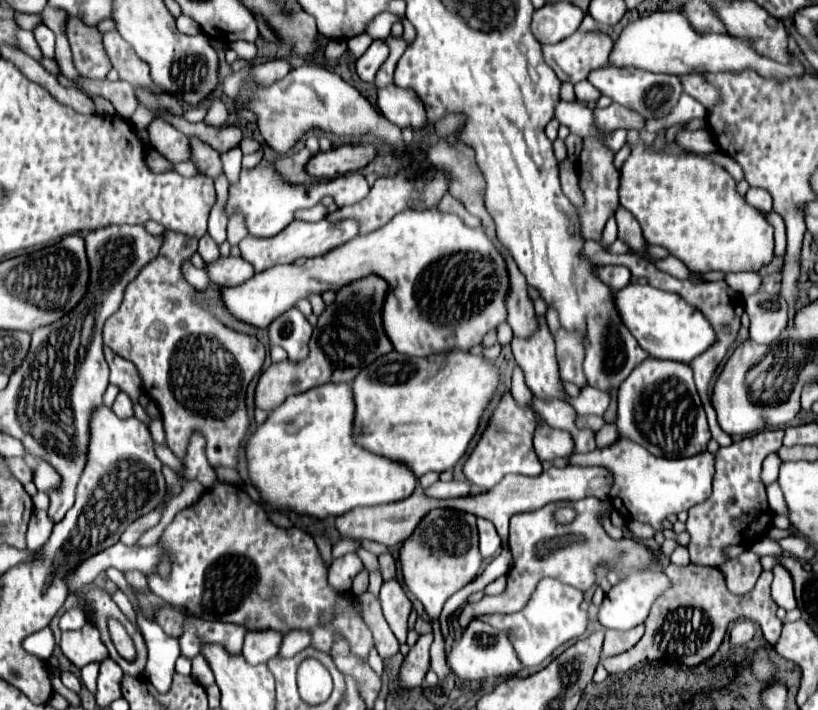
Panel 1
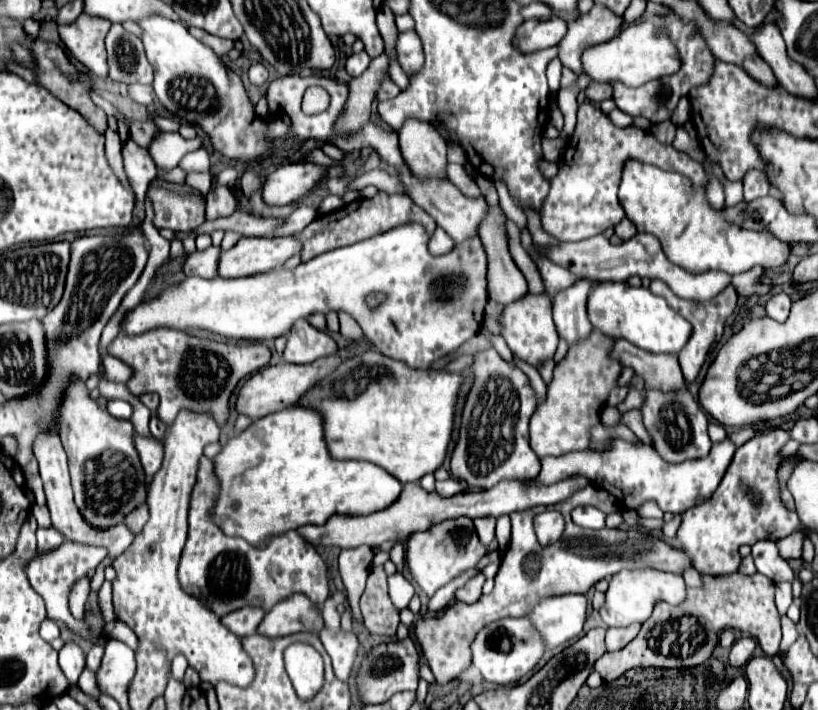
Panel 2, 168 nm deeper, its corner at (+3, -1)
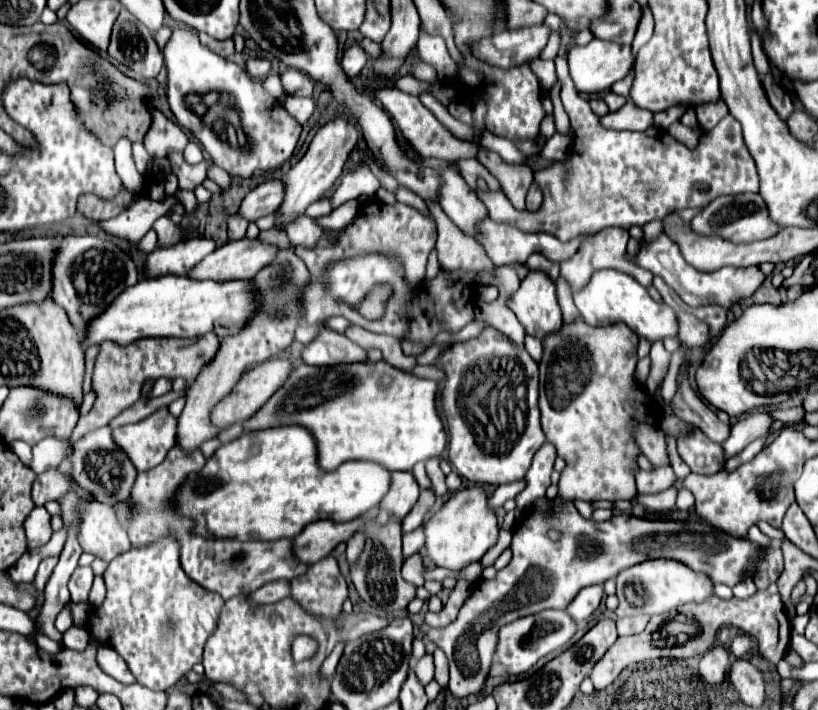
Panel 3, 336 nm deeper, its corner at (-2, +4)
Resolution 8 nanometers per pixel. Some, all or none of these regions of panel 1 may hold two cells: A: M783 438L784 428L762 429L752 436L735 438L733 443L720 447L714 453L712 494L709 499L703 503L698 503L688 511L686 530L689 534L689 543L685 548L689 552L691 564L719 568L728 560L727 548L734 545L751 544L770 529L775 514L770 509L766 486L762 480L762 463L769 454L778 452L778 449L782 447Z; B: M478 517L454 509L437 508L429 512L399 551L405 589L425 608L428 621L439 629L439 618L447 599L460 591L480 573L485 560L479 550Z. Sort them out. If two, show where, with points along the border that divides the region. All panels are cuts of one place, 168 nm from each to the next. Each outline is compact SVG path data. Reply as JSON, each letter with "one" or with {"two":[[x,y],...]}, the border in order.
{"A":"one","B":"one"}

